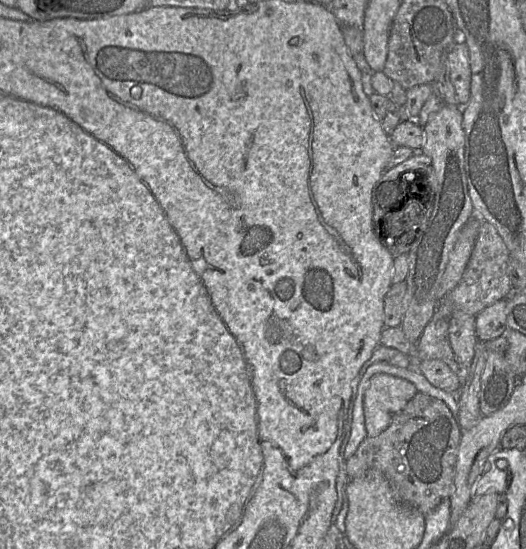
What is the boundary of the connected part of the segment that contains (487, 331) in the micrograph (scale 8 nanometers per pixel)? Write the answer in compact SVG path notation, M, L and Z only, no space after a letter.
M501 299L475 316L475 330L479 342L488 342L503 335L507 329L506 303L506 299Z

